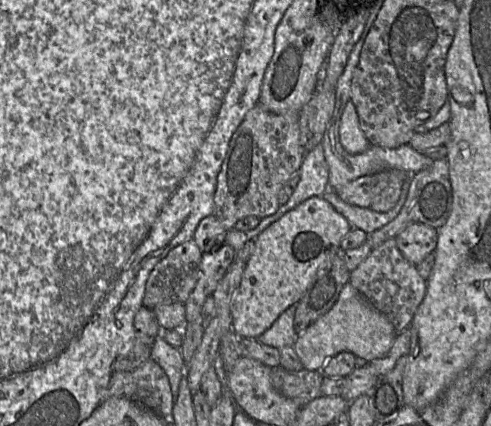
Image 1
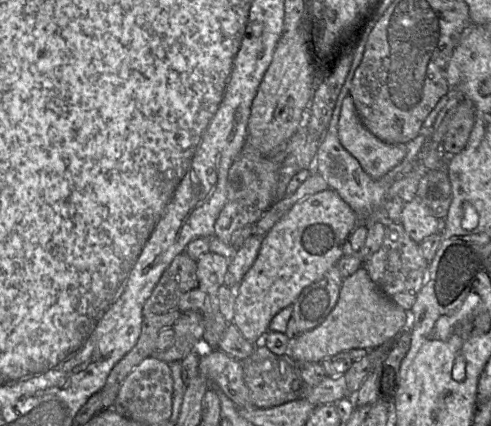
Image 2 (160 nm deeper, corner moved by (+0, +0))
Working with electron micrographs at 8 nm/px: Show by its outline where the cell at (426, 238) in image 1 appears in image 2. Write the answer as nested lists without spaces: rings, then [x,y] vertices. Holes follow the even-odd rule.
[[[414,196],[404,204],[399,222],[412,240],[420,244],[423,239],[442,230],[442,222],[436,218],[418,197]]]

